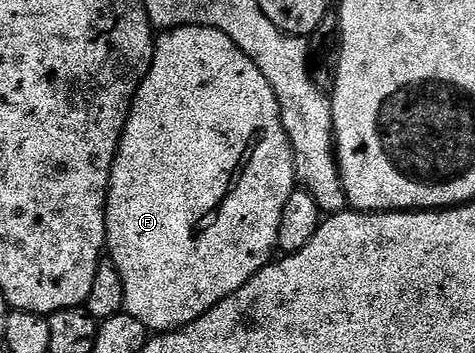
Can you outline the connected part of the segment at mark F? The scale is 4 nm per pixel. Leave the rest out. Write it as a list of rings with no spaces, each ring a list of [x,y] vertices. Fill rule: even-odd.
[[[181,25],[178,29],[166,29],[156,38],[153,46],[153,62],[137,88],[133,106],[127,123],[123,127],[121,142],[111,167],[109,194],[105,200],[105,243],[107,257],[115,263],[123,279],[123,299],[125,312],[130,313],[143,327],[160,335],[174,329],[181,329],[187,323],[202,317],[211,307],[227,299],[243,283],[247,283],[264,265],[270,264],[278,252],[279,218],[283,216],[283,206],[295,188],[293,172],[293,152],[289,137],[283,131],[279,103],[271,83],[263,79],[263,71],[251,63],[239,47],[223,31],[210,29],[204,25]]]

